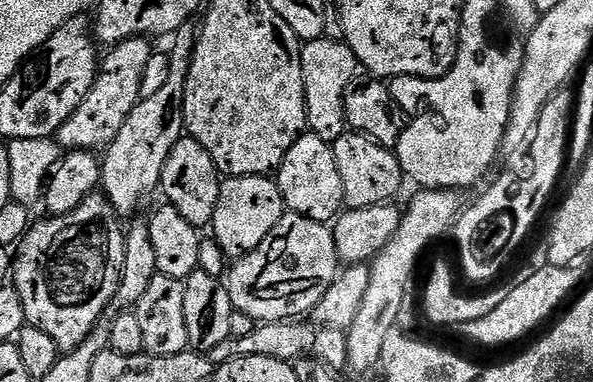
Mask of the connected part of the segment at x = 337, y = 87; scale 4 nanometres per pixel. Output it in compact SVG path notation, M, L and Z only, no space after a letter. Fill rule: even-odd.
M311 39L302 46L301 68L303 69L303 93L305 94L305 122L315 137L332 144L343 137L347 130L343 93L347 85L359 74L359 64L355 53L339 39Z

